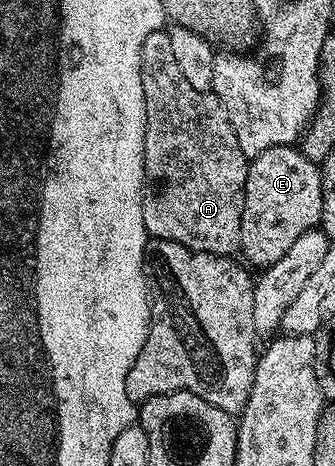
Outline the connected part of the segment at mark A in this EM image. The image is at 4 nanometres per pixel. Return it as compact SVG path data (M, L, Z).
M169 31L153 32L144 38L144 46L140 46L140 82L144 86L144 102L146 103L146 133L144 134L144 170L146 183L142 189L142 209L144 210L144 226L147 237L168 242L180 242L193 252L211 252L217 256L233 257L240 249L240 222L244 210L244 190L246 189L246 169L248 158L244 150L240 150L240 142L236 138L236 130L232 130L232 122L228 122L228 114L211 90L201 92L190 85L180 74L180 66L176 66L176 57L172 54L172 38Z

